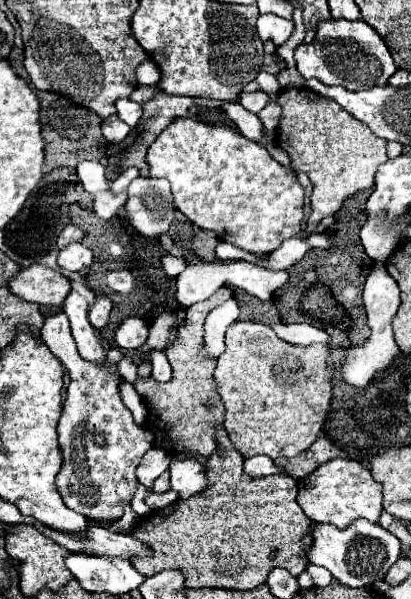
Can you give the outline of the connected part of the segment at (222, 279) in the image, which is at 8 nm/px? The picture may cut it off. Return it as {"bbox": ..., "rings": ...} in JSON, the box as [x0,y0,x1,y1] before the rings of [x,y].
{"bbox":[176,260,288,308],"rings":[[[226,260],[226,262],[198,262],[188,266],[178,278],[176,278],[176,298],[184,308],[190,308],[196,302],[202,302],[204,298],[210,298],[220,286],[234,286],[240,290],[278,290],[288,282],[288,272],[276,272],[270,268],[264,268],[256,262],[246,260]]]}

